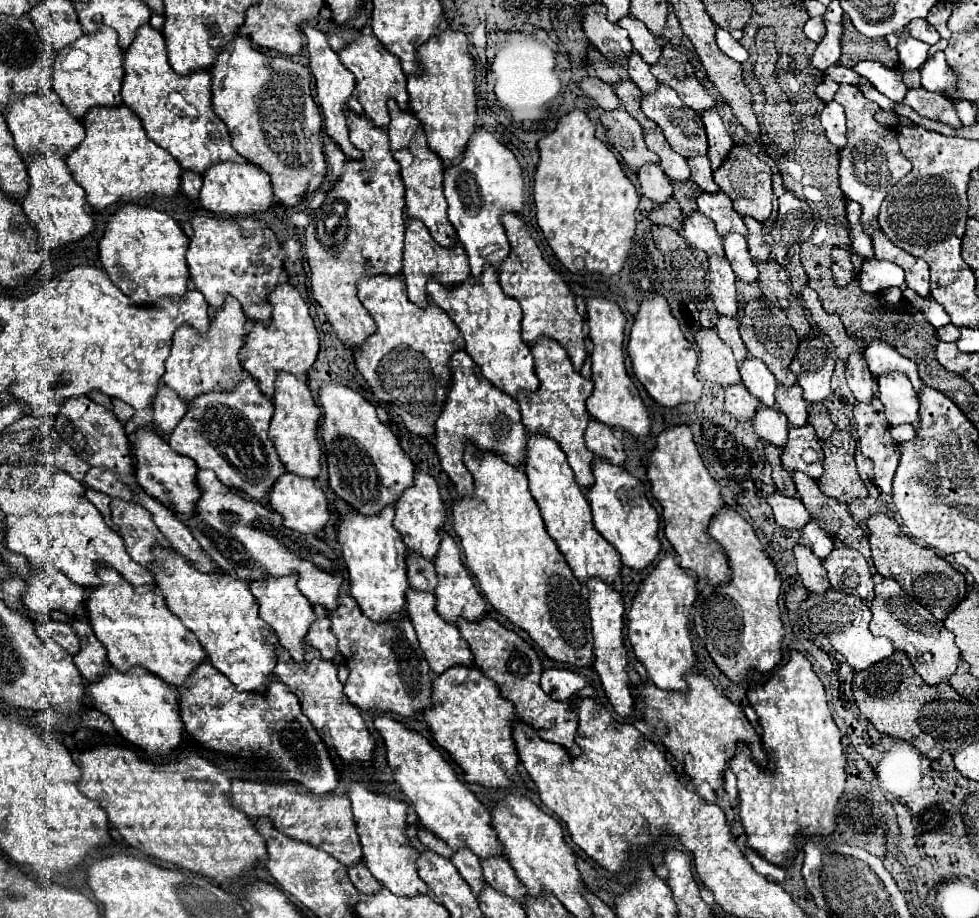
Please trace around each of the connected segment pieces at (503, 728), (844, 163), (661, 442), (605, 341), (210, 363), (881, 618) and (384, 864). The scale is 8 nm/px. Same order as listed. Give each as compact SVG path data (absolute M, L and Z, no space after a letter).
M452 666L438 674L432 684L432 706L424 710L424 720L430 726L430 732L438 746L450 752L454 762L464 770L466 782L476 782L486 788L514 788L522 782L518 776L518 752L512 742L512 720L514 704L500 696L500 690L488 676L484 676L476 666Z
M840 84L834 100L844 106L846 120L848 120L846 124L848 140L846 140L846 146L840 150L840 168L838 168L840 188L848 200L854 200L862 206L862 216L860 216L862 228L864 232L868 232L868 236L874 236L874 232L878 230L876 212L884 196L900 178L904 178L912 170L912 164L900 152L898 140L896 140L896 128L888 128L876 122L874 114L880 110L880 106L868 100L860 92L860 88L850 84Z
M678 424L678 426L670 426L666 430L662 430L656 438L654 450L646 456L646 476L652 484L652 496L662 504L662 518L664 518L664 534L668 538L668 542L674 546L676 554L680 556L680 566L692 570L694 574L698 574L700 578L708 578L710 584L720 584L720 582L728 582L730 580L730 568L728 568L728 560L726 554L722 550L722 546L712 540L712 536L708 534L708 524L710 518L720 510L720 506L724 506L724 500L720 498L720 486L718 482L708 474L700 452L694 444L694 436L692 430L686 424Z
M594 296L586 300L588 308L588 326L590 326L590 340L592 340L592 380L594 390L588 398L588 412L592 418L608 424L608 426L620 426L622 430L634 434L636 438L644 438L648 434L650 422L648 412L640 400L636 384L628 378L626 366L624 366L624 324L626 316L622 314L620 306L614 300L608 300L604 296Z
M226 296L224 304L214 310L214 318L210 320L210 328L204 334L196 334L190 324L182 324L172 338L172 350L166 360L166 374L162 376L164 384L176 390L186 402L194 396L214 390L216 386L224 390L232 390L232 386L244 378L244 368L240 364L238 352L242 348L242 338L248 332L246 316L242 314L240 302L234 296Z
M884 578L884 582L874 586L874 600L870 604L872 610L872 624L870 630L874 636L886 636L892 640L896 650L906 652L910 658L914 670L924 678L926 684L940 684L946 682L958 668L960 662L960 650L954 644L954 634L944 628L932 612L922 608L916 600L912 600L896 580Z
M350 782L348 798L352 802L356 832L360 836L360 844L364 850L364 862L368 870L372 872L372 876L398 896L428 894L428 886L420 880L416 866L414 866L418 852L408 844L404 836L408 804L388 794L374 792L366 782Z

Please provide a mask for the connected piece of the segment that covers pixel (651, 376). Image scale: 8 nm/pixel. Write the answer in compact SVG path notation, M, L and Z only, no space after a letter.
M662 294L640 302L638 314L634 316L634 326L630 330L628 356L632 360L632 370L636 378L644 384L648 394L658 404L674 408L678 404L700 398L702 384L696 378L698 356L692 350L692 344L682 334L680 324Z

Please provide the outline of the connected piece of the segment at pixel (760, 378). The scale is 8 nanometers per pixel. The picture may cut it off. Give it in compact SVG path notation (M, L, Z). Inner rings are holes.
M748 356L742 364L740 364L740 374L742 374L742 382L748 388L748 392L752 396L756 396L764 406L774 406L774 392L778 388L778 382L774 378L774 374L766 368L764 362Z

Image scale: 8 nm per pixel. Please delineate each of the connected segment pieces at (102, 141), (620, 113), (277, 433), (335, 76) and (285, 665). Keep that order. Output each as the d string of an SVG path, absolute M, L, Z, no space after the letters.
M126 104L112 108L90 108L82 120L86 138L80 148L66 156L74 180L84 188L86 200L96 210L106 210L114 204L136 202L146 194L172 196L180 188L180 164L156 142L148 140L142 120Z
M624 108L604 112L600 116L600 122L606 128L608 144L624 158L624 162L634 172L638 172L644 164L658 164L660 158L644 144L642 126Z
M278 372L276 392L274 392L274 416L270 420L268 436L286 466L288 472L294 472L304 478L316 478L320 474L320 444L316 438L316 424L320 410L312 398L312 392L304 380L290 372Z
M302 24L302 32L304 36L308 38L308 54L310 54L310 70L316 78L316 92L318 92L318 104L322 108L322 114L324 114L324 126L326 126L326 132L332 136L332 140L342 148L342 152L348 156L348 158L360 158L360 152L352 146L350 138L348 138L348 124L346 124L346 116L344 116L344 108L348 104L348 96L352 94L354 90L354 76L352 72L348 72L344 68L344 64L340 64L340 58L338 54L330 48L328 44L328 38L324 32L320 32L316 26L310 26L310 24Z
M324 614L322 618L312 622L312 628L310 628L306 640L312 646L308 642L304 642L304 648L306 648L304 656L306 658L304 658L302 664L296 664L296 660L292 660L288 650L284 650L280 644L276 644L278 664L274 668L274 676L280 682L288 684L288 688L298 698L298 702L302 706L302 712L308 716L308 720L318 730L322 740L326 744L332 744L342 760L346 760L348 764L358 764L360 766L362 762L370 760L372 750L374 750L374 738L368 732L368 728L366 728L366 724L364 724L364 720L360 716L360 710L356 706L352 706L352 702L344 696L342 682L336 676L336 666L332 664L332 658L338 656L340 652L336 648L336 636L330 632L330 618L328 618L328 614Z

